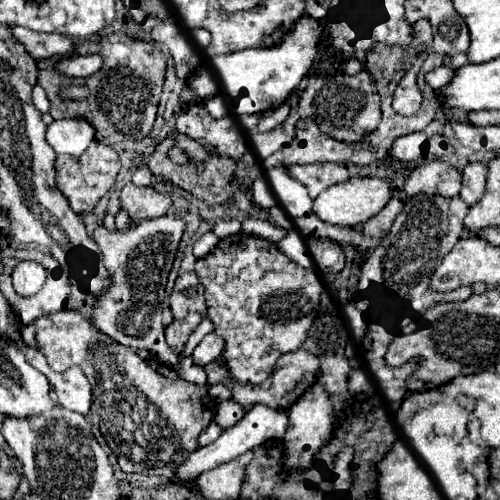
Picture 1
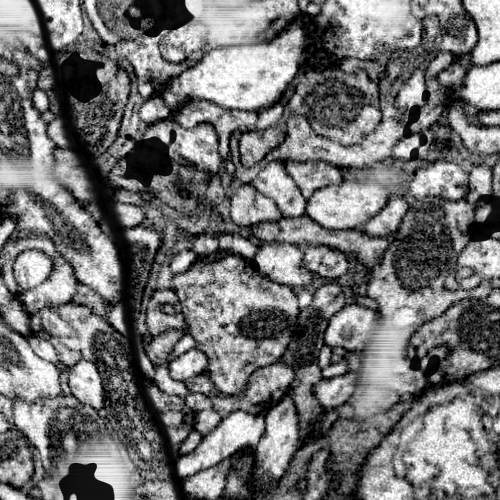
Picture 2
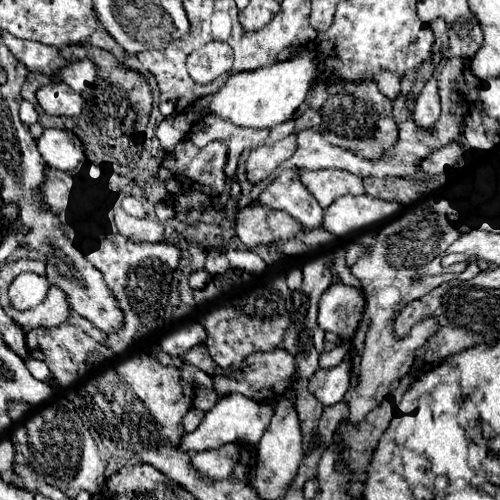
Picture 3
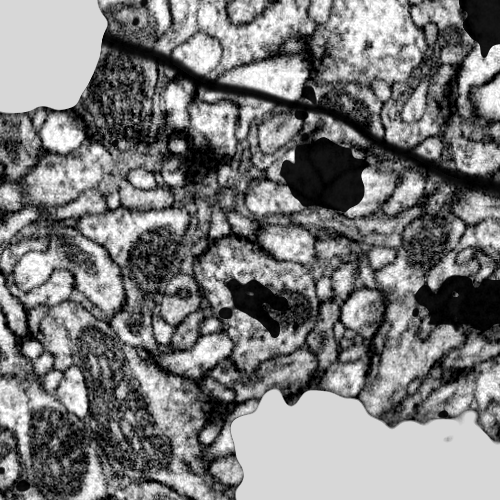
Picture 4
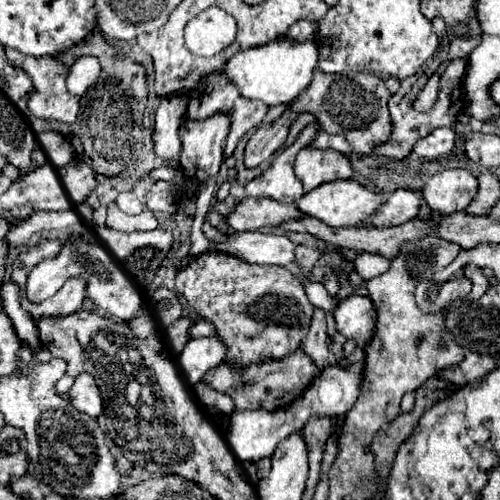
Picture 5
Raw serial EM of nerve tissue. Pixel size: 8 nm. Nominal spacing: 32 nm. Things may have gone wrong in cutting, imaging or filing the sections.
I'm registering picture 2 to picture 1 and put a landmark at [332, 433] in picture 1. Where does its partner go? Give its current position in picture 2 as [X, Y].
[302, 438]

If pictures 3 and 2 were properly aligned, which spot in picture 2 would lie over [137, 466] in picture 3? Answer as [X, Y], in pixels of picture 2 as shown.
[161, 479]

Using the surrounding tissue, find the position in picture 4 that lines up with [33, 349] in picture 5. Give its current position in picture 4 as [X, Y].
[24, 337]

